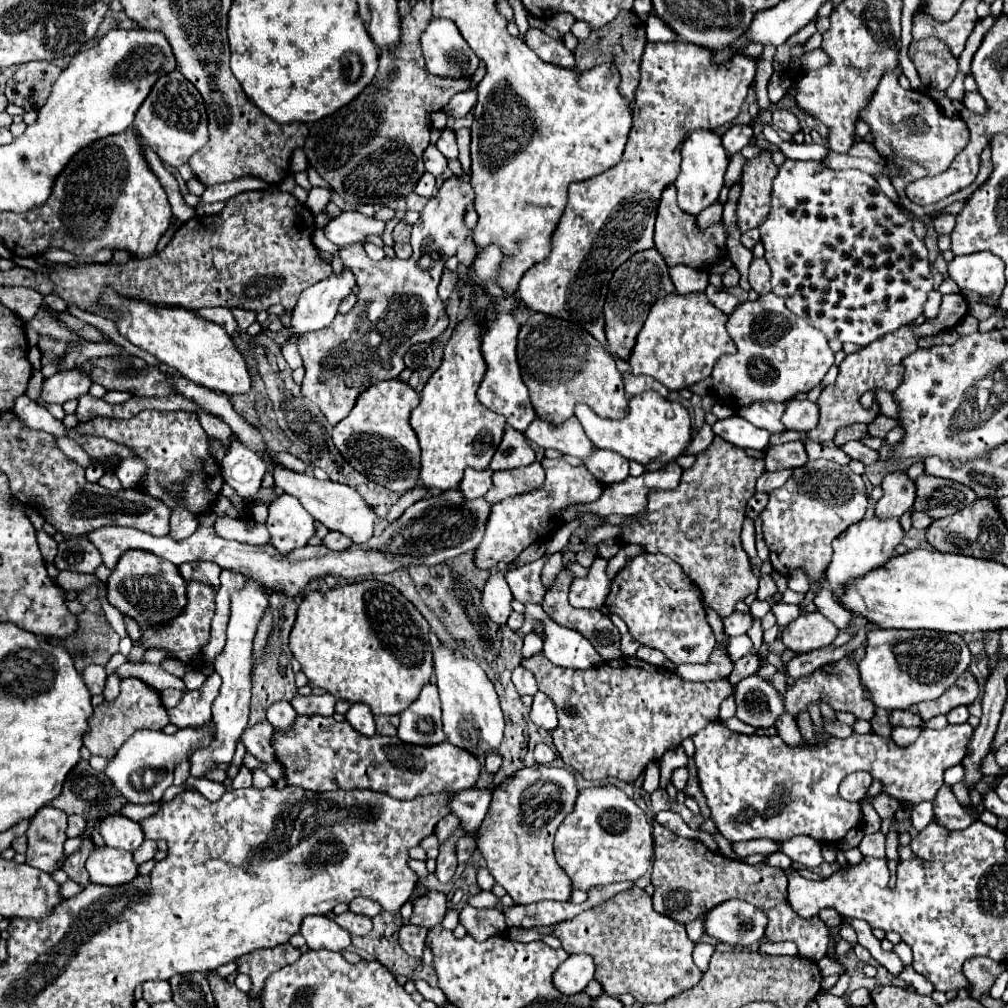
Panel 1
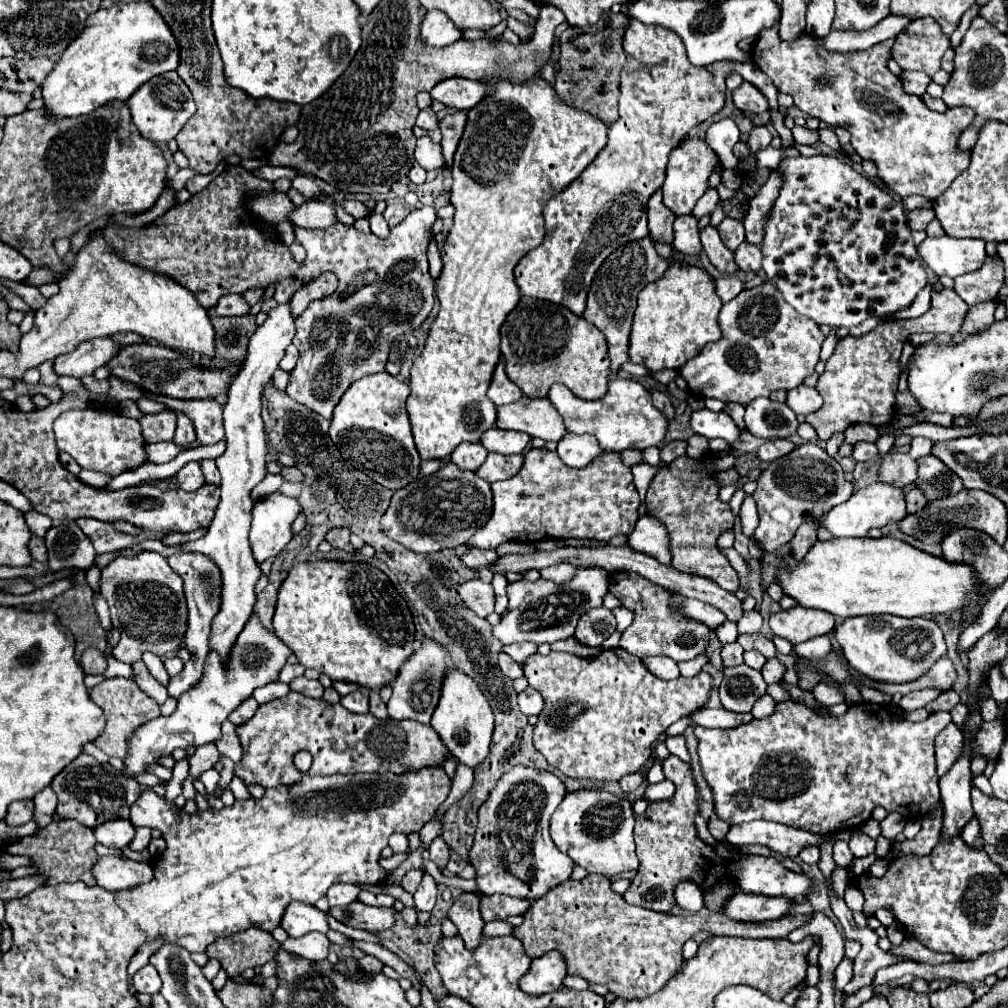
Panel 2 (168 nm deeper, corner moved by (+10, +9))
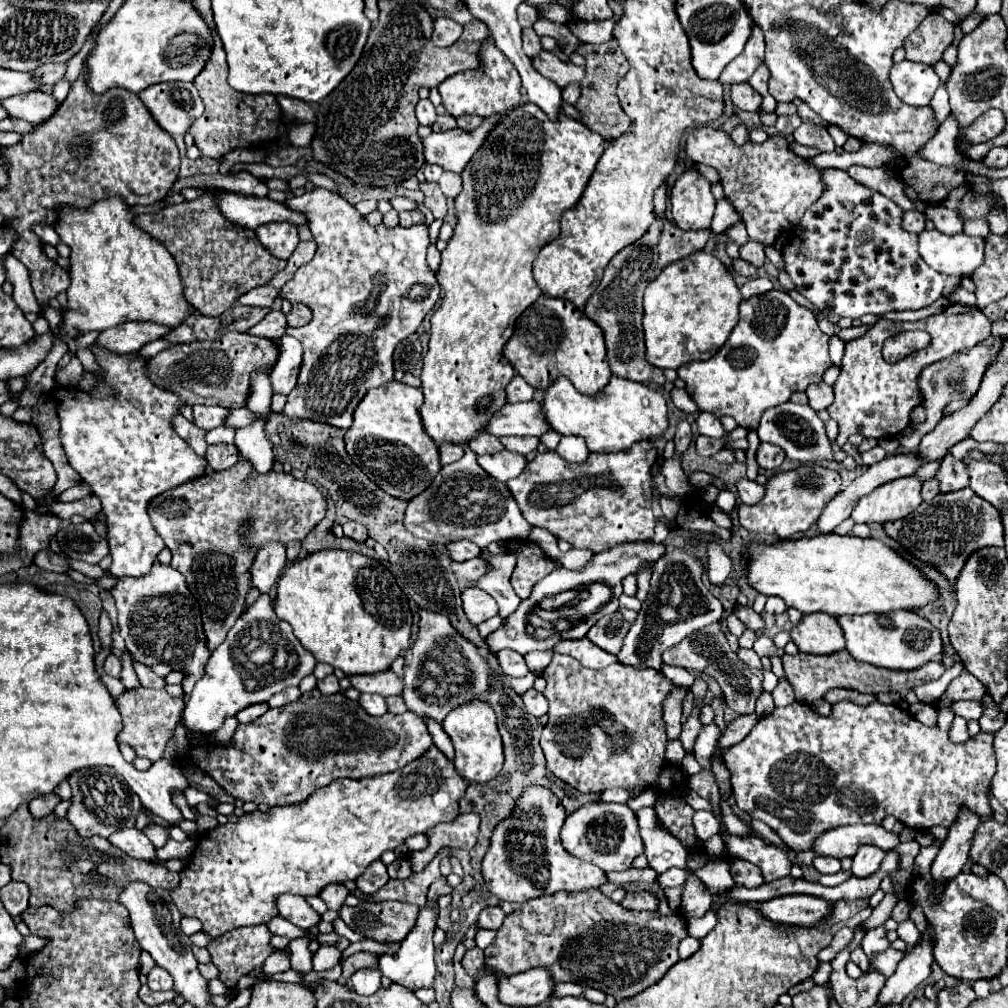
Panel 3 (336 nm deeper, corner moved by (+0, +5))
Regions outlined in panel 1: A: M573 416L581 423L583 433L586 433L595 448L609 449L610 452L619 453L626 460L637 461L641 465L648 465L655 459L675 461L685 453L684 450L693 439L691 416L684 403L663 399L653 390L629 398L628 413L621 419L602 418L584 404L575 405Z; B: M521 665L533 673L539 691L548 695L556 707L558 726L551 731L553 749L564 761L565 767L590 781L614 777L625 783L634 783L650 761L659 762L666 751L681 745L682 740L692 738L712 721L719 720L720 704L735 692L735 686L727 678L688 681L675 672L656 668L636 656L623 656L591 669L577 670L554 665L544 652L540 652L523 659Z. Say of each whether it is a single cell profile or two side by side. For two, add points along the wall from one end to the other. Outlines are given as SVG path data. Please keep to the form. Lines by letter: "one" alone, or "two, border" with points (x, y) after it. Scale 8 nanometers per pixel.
A: one
B: one

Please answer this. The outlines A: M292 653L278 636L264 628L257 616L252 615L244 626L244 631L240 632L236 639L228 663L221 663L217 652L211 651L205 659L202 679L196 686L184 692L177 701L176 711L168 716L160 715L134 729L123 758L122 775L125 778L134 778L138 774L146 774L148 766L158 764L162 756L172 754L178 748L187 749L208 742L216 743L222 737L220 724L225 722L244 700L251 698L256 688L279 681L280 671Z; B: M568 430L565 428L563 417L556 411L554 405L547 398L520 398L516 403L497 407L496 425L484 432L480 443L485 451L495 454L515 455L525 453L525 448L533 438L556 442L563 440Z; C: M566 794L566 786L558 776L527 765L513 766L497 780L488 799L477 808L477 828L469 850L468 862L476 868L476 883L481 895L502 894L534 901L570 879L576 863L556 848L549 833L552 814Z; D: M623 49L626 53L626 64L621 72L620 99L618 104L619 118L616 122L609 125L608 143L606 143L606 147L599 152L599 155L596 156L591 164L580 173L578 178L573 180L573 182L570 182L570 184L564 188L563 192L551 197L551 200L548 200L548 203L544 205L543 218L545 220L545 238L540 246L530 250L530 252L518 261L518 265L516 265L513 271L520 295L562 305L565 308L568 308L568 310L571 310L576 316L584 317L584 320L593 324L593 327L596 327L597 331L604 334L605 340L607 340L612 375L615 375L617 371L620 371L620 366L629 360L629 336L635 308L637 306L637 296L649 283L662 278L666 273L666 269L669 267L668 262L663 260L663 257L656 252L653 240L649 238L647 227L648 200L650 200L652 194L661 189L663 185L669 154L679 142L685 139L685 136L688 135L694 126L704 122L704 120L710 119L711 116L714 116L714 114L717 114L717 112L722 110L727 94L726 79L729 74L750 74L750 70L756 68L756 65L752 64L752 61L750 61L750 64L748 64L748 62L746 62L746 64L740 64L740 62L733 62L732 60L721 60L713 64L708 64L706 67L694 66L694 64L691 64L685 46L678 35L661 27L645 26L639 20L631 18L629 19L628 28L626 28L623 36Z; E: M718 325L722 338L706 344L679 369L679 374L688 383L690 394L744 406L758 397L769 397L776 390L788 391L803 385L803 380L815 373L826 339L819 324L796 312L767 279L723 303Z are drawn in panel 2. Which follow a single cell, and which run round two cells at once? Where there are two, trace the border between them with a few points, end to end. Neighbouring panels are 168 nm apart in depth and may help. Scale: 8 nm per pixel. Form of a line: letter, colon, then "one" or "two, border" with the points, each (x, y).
A: one
B: two, border (494, 425), (501, 429), (523, 431), (531, 438)
C: one
D: two, border (648, 237), (641, 237), (620, 245), (599, 266), (586, 294), (583, 316)
E: one

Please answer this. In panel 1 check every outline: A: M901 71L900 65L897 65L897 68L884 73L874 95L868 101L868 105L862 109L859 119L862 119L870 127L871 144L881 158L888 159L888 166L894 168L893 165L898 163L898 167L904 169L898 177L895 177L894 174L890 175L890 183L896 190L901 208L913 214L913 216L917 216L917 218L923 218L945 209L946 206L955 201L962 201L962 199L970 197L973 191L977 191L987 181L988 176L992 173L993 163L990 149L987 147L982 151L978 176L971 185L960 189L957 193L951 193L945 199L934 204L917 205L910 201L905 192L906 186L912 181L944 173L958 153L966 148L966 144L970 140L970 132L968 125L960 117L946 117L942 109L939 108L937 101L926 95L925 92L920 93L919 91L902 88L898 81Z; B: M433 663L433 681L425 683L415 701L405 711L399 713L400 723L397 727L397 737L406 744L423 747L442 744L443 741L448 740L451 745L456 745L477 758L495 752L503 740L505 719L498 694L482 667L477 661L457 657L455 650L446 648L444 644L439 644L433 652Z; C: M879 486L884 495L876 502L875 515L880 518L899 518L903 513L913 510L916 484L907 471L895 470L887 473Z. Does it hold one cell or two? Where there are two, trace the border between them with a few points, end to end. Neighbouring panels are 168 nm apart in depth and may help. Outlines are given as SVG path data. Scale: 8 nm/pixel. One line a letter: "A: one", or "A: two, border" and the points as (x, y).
A: one
B: two, border (433, 680), (440, 703), (442, 730), (447, 739)
C: one

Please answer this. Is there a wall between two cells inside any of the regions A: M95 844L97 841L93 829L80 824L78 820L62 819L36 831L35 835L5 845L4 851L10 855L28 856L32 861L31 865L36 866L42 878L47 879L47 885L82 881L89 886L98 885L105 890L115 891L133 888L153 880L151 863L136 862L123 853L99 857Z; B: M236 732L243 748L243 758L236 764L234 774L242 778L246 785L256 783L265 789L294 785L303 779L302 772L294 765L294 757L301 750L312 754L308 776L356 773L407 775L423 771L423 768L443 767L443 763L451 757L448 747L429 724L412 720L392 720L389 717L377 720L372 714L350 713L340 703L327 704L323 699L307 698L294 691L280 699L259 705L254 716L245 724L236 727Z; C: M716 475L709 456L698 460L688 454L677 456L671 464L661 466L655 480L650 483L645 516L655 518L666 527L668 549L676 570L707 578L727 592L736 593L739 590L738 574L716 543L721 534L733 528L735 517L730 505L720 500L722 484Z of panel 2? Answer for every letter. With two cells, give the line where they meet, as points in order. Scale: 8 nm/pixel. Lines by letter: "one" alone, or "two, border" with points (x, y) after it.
A: two, border (99, 857), (90, 870), (95, 884)
B: one
C: one

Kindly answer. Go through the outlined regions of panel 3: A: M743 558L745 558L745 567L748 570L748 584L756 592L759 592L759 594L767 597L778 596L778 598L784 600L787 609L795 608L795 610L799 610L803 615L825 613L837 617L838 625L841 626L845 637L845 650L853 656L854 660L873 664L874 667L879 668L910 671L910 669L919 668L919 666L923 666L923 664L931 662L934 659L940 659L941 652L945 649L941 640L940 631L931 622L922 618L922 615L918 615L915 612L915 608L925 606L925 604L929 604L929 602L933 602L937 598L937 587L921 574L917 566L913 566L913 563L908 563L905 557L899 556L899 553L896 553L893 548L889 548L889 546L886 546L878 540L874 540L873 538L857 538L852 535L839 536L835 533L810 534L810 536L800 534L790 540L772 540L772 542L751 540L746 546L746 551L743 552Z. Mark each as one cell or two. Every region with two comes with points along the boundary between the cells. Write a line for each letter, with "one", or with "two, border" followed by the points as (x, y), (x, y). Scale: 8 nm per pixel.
A: two, border (914, 610), (893, 609), (879, 613), (842, 614), (837, 617)

